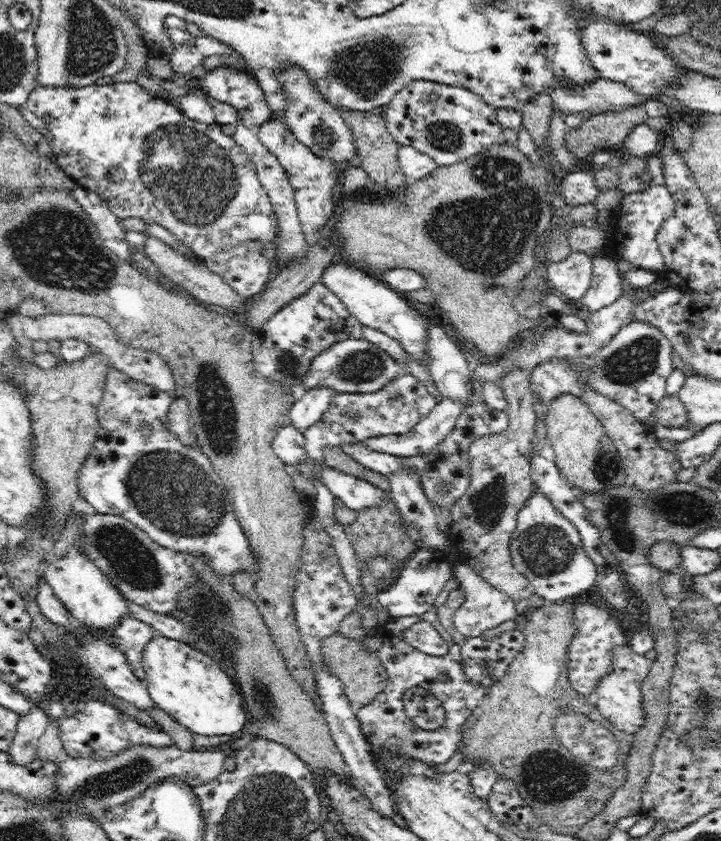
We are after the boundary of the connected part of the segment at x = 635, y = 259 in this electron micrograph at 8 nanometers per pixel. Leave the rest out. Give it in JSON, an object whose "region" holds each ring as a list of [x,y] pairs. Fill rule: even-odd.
{"region":[[[656,155],[644,159],[652,181],[645,190],[624,195],[612,215],[607,216],[607,218],[615,217],[618,225],[618,250],[614,252],[610,246],[607,252],[608,256],[614,260],[626,259],[636,268],[658,274],[663,272],[665,264],[662,253],[658,250],[655,236],[663,222],[674,212],[675,206],[674,199],[665,185],[662,159]]]}

